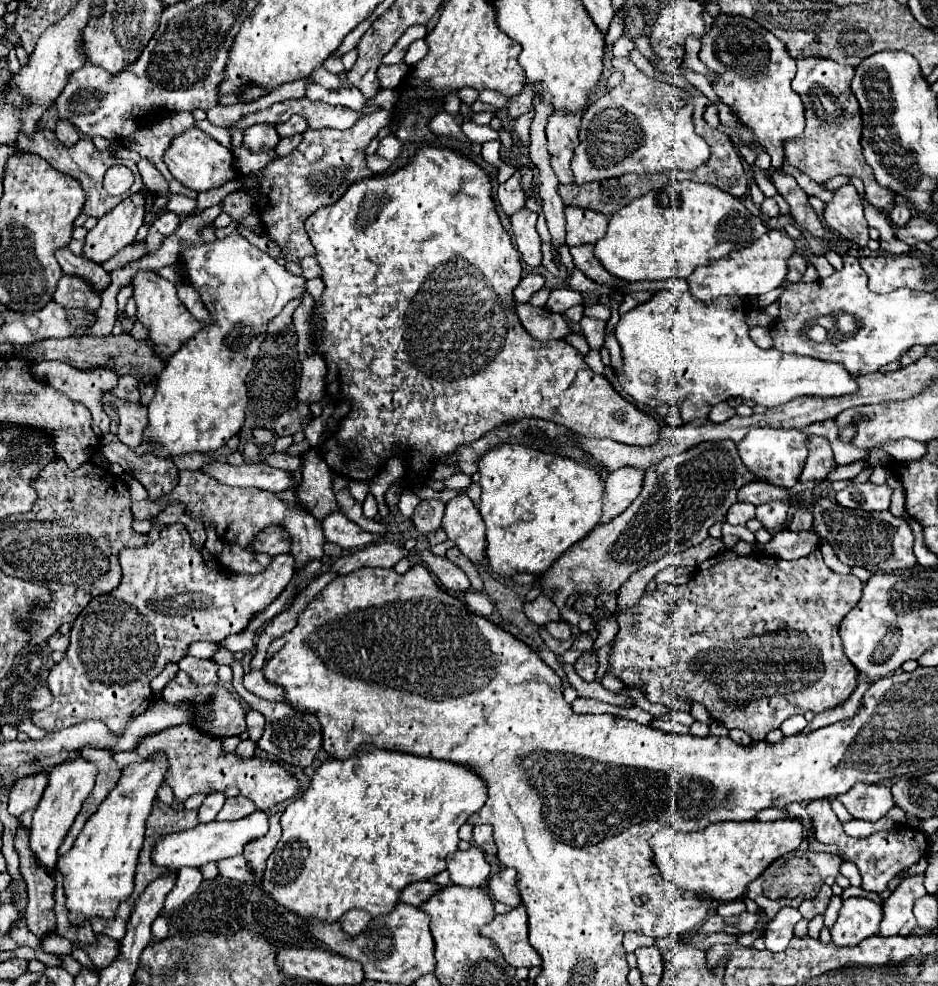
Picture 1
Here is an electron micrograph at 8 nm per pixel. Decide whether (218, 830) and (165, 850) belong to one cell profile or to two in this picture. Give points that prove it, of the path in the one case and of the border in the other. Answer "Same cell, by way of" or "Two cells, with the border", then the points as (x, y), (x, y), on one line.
Same cell, by way of (192, 839)

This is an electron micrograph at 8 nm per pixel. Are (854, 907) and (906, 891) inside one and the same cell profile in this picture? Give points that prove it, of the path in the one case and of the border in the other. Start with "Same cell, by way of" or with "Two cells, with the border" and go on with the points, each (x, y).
Two cells, with the border (878, 934), (879, 924), (883, 917), (882, 904)

